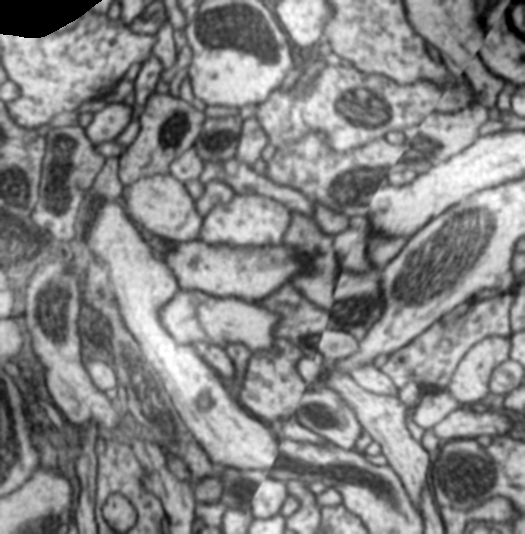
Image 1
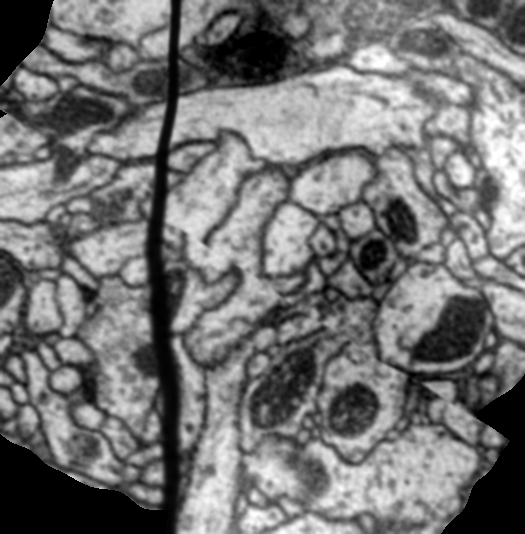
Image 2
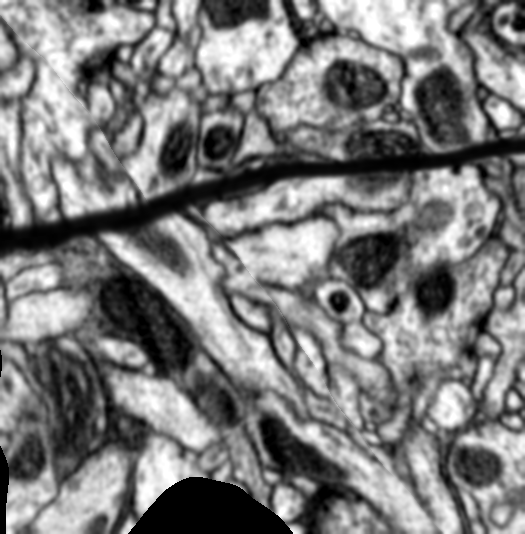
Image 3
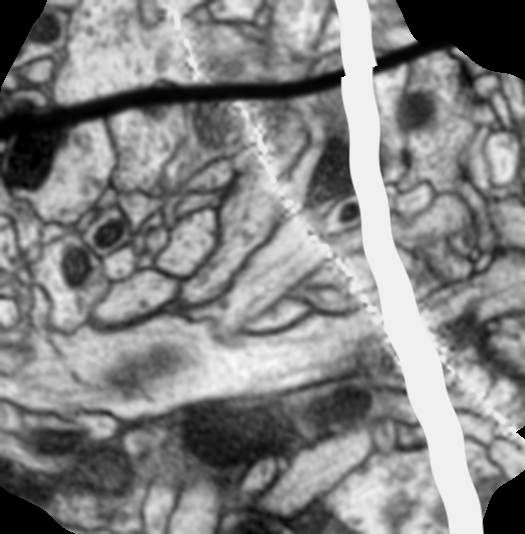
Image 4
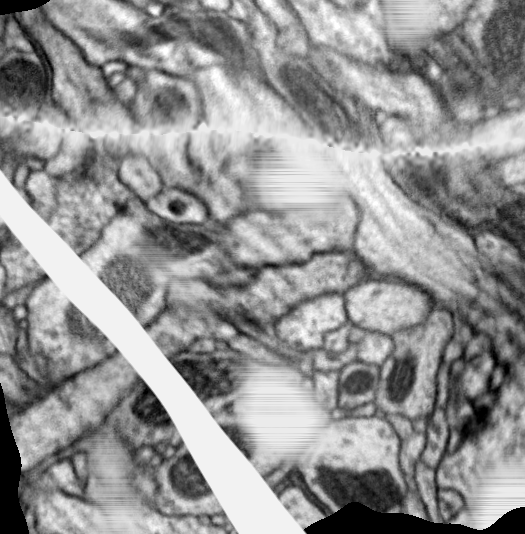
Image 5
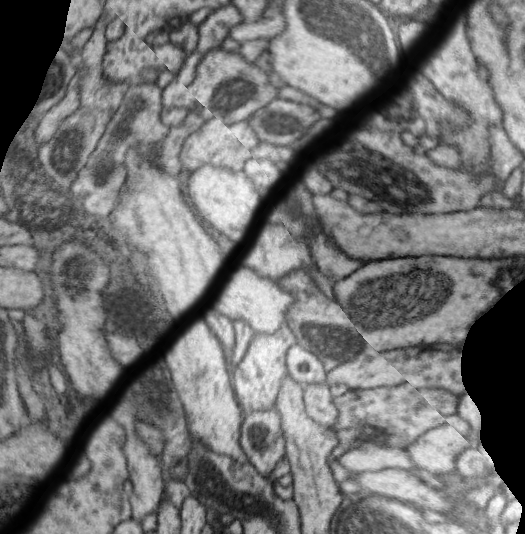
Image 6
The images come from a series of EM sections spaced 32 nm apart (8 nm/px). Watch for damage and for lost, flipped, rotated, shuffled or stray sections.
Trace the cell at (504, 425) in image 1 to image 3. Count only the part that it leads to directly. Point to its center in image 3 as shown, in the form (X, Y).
(455, 402)

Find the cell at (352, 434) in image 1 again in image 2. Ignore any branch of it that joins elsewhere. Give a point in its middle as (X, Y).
(122, 196)

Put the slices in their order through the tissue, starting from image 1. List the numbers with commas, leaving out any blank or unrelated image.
1, 6, 5, 2, 4, 3

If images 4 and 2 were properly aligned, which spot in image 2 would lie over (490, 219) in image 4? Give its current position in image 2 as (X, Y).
(53, 249)

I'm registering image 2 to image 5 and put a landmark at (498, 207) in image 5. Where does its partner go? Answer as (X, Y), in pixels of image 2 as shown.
(342, 23)

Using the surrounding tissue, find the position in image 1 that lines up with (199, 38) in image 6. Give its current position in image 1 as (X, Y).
(136, 94)

